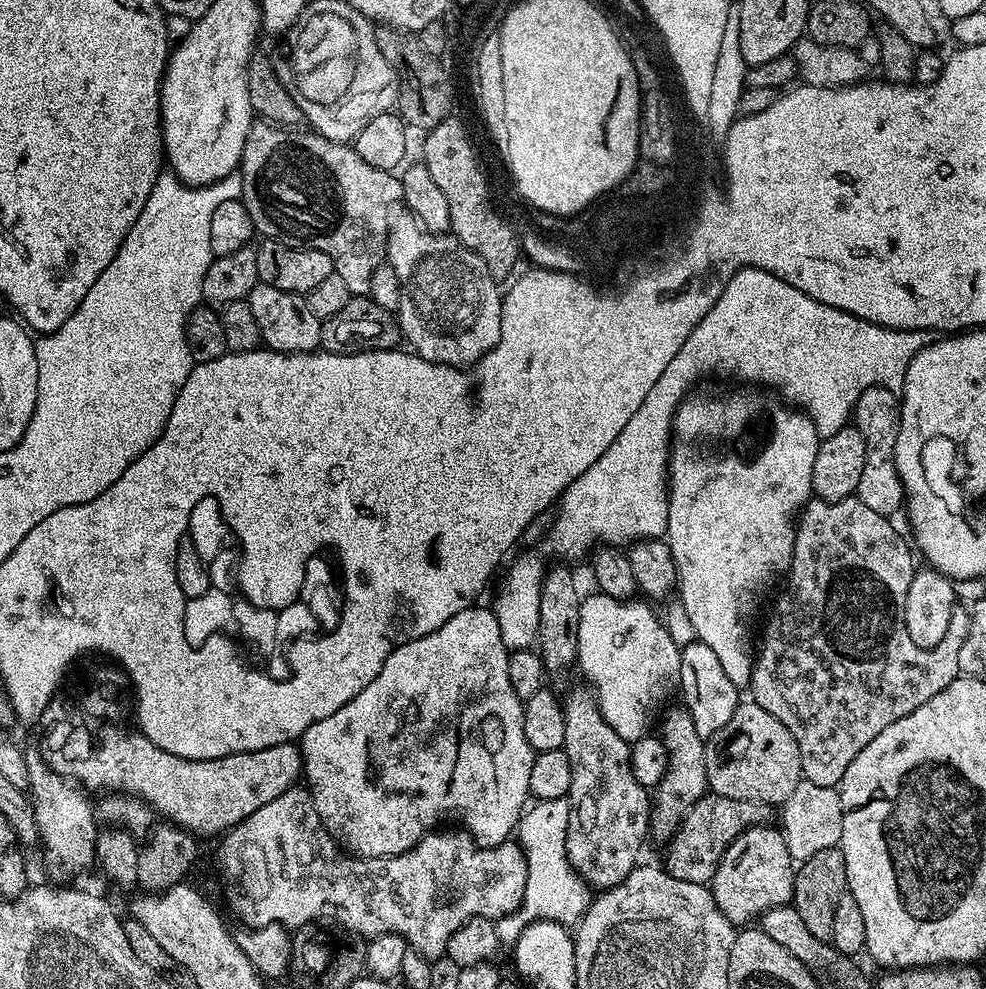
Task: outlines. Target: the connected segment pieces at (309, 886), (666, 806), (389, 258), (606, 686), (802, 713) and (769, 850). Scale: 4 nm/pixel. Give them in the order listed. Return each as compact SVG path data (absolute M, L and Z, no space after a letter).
M293 786L223 833L220 849L216 852L216 868L224 879L228 908L244 923L245 929L279 924L282 928L295 930L303 924L327 921L324 919L329 916L348 934L365 938L398 934L408 943L409 949L434 961L447 953L450 938L466 922L477 918L496 922L516 911L524 900L528 877L528 859L519 843L505 842L482 848L467 831L440 831L429 831L402 854L357 858L337 844L324 829L307 787Z
M683 706L671 708L669 707L662 716L662 724L664 720L662 739L668 751L668 769L662 782L654 789L650 825L651 835L657 836L661 842L671 840L684 815L694 806L694 802L701 800L709 791L706 776L706 754L704 753L706 741L698 734L698 730L694 730L694 718L690 718L687 708Z
M411 214L397 215L388 229L386 262L394 266L398 274L398 286L402 286L398 319L400 335L409 340L416 355L439 364L451 364L463 369L464 364L475 365L496 345L502 330L502 292L496 289L497 277L492 275L486 262L472 249L468 249L448 232L430 232Z
M595 595L583 597L578 625L583 659L592 660L590 684L598 690L602 718L610 722L611 728L623 740L641 740L653 731L652 723L655 720L657 723L662 709L669 703L667 700L677 691L681 645L676 644L667 626L656 620L651 603L640 598L619 600Z
M855 496L846 498L842 502L826 502L825 500L817 500L815 498L807 501L807 503L803 505L796 525L796 541L794 542L792 566L786 573L788 585L785 586L784 593L777 598L776 605L773 606L772 613L769 614L768 621L764 624L764 641L762 641L761 644L759 641L758 651L755 653L752 662L751 699L758 706L762 706L762 710L767 710L768 713L774 714L774 718L778 718L778 722L782 722L782 726L786 726L786 730L790 730L790 734L794 734L794 742L798 742L798 754L802 758L802 777L817 786L836 788L842 777L846 774L846 766L850 766L850 762L854 762L854 758L858 758L858 754L862 754L862 750L866 750L866 746L870 746L870 742L874 742L874 738L878 738L878 734L882 734L882 730L886 730L886 726L890 726L890 722L898 722L898 718L906 718L906 714L914 714L914 710L918 710L918 706L923 706L925 702L930 702L930 698L934 698L934 694L942 694L942 690L946 690L946 686L950 686L950 682L954 682L960 676L960 671L958 670L958 654L962 650L962 642L966 642L966 630L970 630L968 608L958 606L954 610L954 614L950 618L950 626L946 630L946 638L942 638L942 642L938 642L938 646L934 646L933 648L920 648L912 641L910 634L906 630L904 611L906 610L906 594L910 591L910 582L912 581L914 571L914 565L912 565L913 549L910 547L910 544L910 549L908 549L907 542L900 537L899 530L896 529L892 523L893 521L889 519L889 517L870 510L870 506L865 506L865 504L861 502L861 500L857 500Z
M779 827L766 830L748 828L730 842L711 882L712 897L733 926L748 926L759 921L766 910L789 903L796 882L794 861Z

